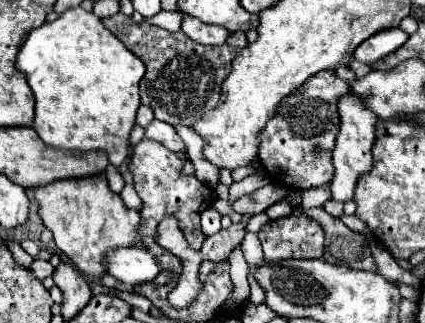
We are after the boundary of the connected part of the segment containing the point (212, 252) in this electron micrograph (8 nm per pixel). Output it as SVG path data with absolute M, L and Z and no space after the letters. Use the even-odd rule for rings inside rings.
M244 222L232 224L230 228L222 228L222 230L216 232L214 236L206 238L200 254L202 254L204 258L214 260L214 262L228 260L232 248L240 246L242 238L244 238Z

